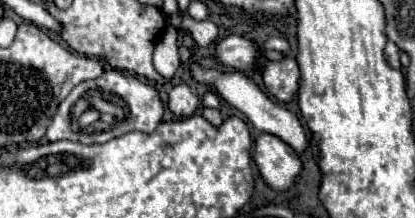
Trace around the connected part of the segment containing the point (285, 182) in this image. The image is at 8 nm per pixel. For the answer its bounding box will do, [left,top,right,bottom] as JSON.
[254,132,302,190]

